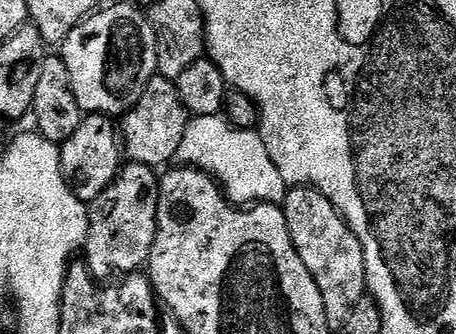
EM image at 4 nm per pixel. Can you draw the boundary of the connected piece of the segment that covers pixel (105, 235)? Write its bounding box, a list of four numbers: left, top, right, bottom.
[82,162,159,282]

